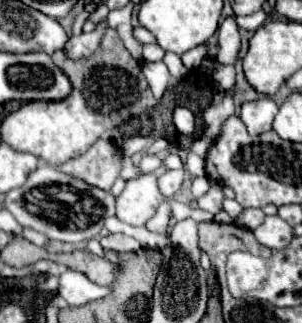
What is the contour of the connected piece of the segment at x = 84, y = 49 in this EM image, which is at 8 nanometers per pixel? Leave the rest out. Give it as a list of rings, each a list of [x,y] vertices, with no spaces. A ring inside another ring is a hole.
[[[103,19],[103,21],[99,21],[95,25],[95,29],[91,33],[83,33],[79,37],[71,37],[67,41],[67,45],[63,47],[63,53],[69,59],[87,59],[87,57],[91,57],[97,51],[97,47],[101,45],[101,39],[103,39],[105,31],[107,31],[107,21]]]

